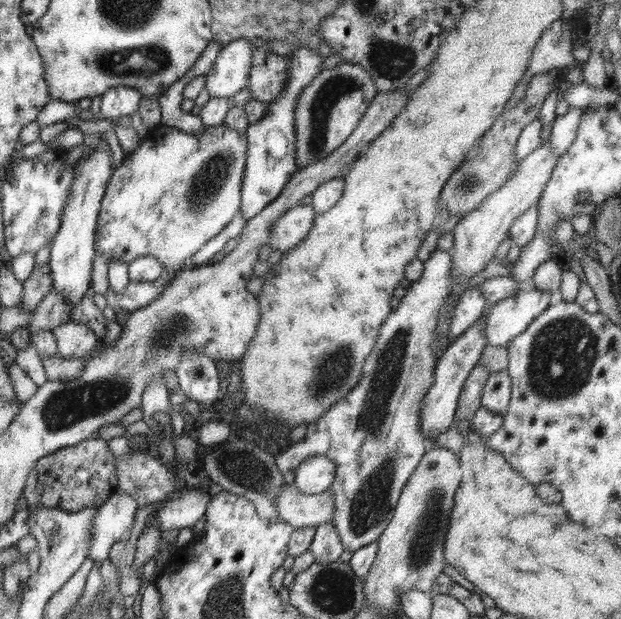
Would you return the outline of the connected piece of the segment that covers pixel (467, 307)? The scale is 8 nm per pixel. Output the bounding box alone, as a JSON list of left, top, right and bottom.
[449,284,489,342]

